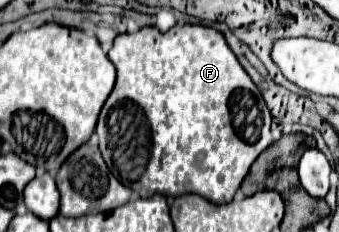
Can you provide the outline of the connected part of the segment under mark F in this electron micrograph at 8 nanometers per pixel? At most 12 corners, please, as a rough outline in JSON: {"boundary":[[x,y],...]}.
{"boundary":[[203,25],[109,51],[97,121],[141,199],[229,203],[273,139],[257,85]]}

